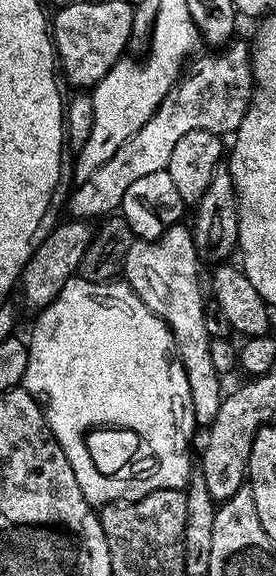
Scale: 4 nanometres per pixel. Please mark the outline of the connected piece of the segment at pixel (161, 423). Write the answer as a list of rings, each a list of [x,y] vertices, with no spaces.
[[[78,275],[67,281],[65,287],[59,289],[59,294],[55,296],[54,301],[50,301],[36,317],[39,318],[36,319],[35,326],[31,329],[31,341],[29,340],[27,351],[27,373],[23,376],[22,384],[27,392],[39,402],[46,416],[47,426],[51,429],[51,435],[58,441],[64,455],[69,459],[84,497],[92,502],[115,503],[126,498],[123,497],[126,493],[146,495],[155,492],[156,489],[186,486],[193,465],[192,462],[187,462],[187,457],[183,452],[191,445],[191,432],[195,429],[197,418],[190,404],[183,402],[182,405],[181,402],[175,401],[178,399],[179,393],[173,386],[167,385],[167,364],[170,363],[171,357],[173,361],[173,342],[171,330],[167,328],[167,324],[156,313],[151,313],[149,307],[145,307],[145,303],[136,295],[130,285],[84,281]]]

